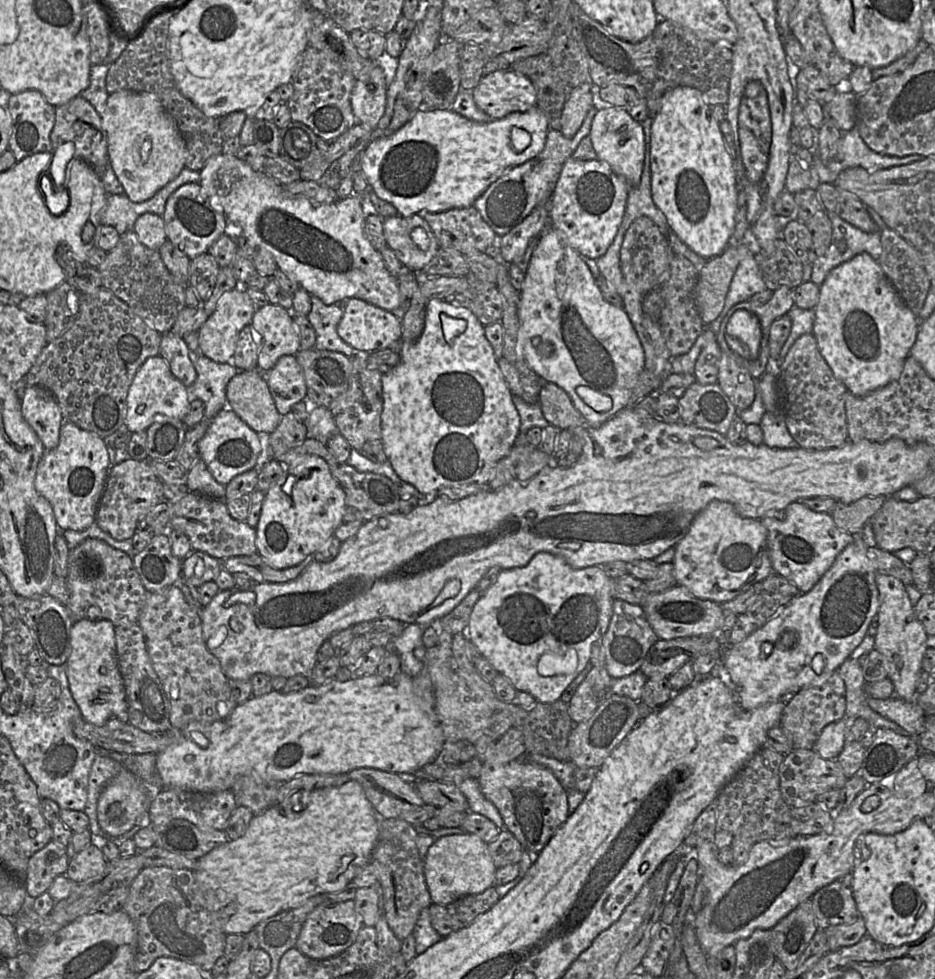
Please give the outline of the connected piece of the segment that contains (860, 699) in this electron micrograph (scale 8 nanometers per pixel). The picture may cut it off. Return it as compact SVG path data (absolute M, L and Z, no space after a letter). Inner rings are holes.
M866 634L859 646L837 669L844 681L846 690L845 719L854 720L856 718L863 718L869 722L870 727L890 729L896 733L908 735L898 724L881 716L867 704L869 697L865 691L867 683L859 665L859 657L863 654L869 654L874 647L875 638Z

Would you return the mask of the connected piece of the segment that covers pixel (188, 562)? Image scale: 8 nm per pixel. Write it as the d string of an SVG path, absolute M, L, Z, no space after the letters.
M192 551L182 561L181 576L187 584L199 587L214 581L222 570L220 560L201 551Z

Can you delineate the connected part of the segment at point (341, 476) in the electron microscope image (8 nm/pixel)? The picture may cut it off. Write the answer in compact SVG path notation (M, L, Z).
M307 438L301 445L281 454L280 456L272 456L276 458L285 467L289 466L295 459L306 457L307 455L316 455L326 461L333 477L339 482L346 496L347 507L356 509L364 522L370 521L381 515L387 515L398 512L399 502L401 497L394 483L384 475L360 472L347 463L338 461L335 456L329 451L326 444L313 439Z

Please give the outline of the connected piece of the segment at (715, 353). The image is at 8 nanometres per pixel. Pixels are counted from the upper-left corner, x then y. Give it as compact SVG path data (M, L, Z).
M708 326L704 329L704 338L705 345L696 360L693 374L696 382L707 385L717 383L722 351L717 343L716 334Z

